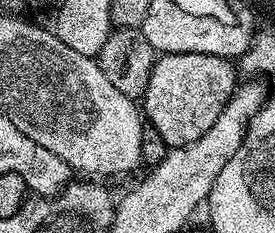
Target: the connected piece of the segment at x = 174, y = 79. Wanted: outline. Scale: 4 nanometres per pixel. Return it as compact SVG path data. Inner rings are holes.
M174 53L173 55L161 54L148 78L148 84L142 96L142 115L147 126L158 132L162 141L169 147L190 145L190 141L198 141L214 121L222 113L222 109L230 101L233 91L236 90L237 80L232 80L233 60L223 59L210 53Z

